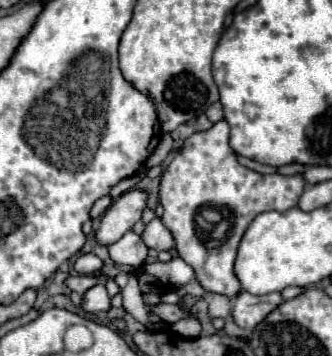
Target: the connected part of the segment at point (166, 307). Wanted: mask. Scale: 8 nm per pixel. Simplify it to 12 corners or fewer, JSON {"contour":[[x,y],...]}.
{"contour":[[176,304],[148,306],[162,322],[174,324],[188,312]]}

